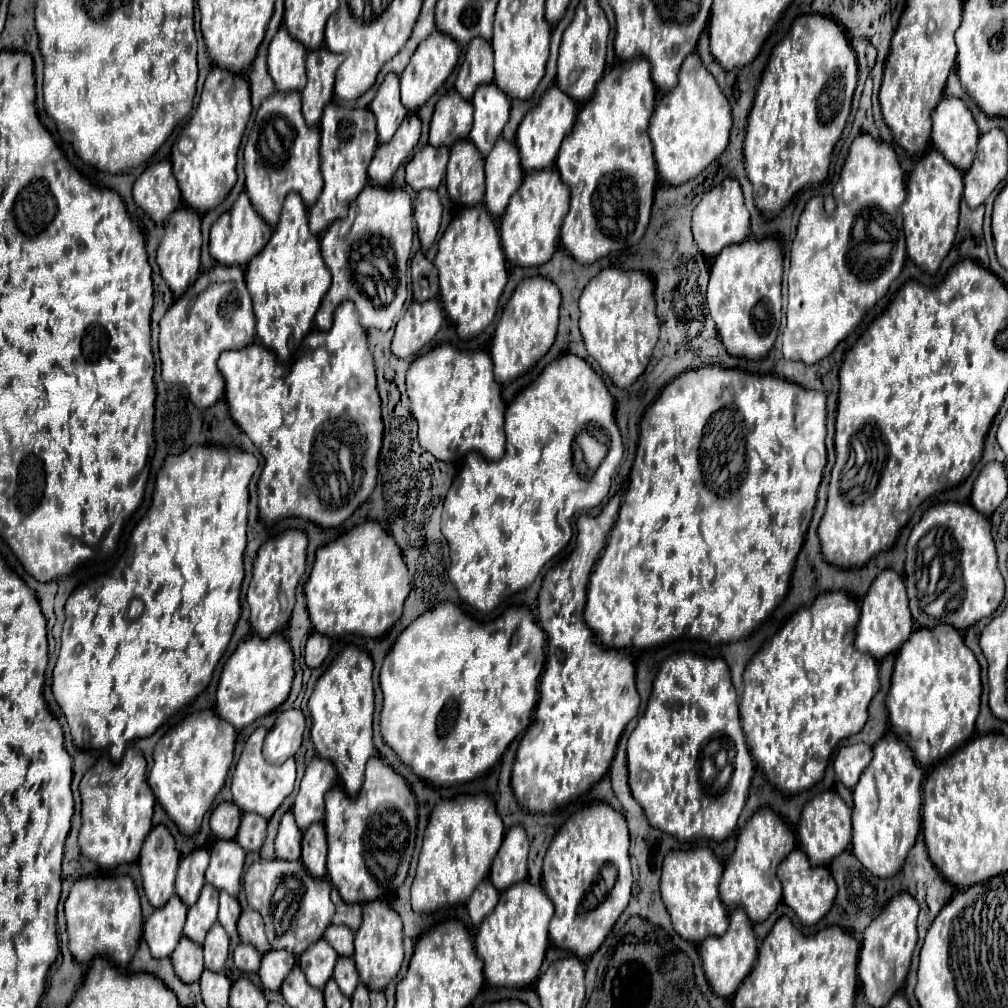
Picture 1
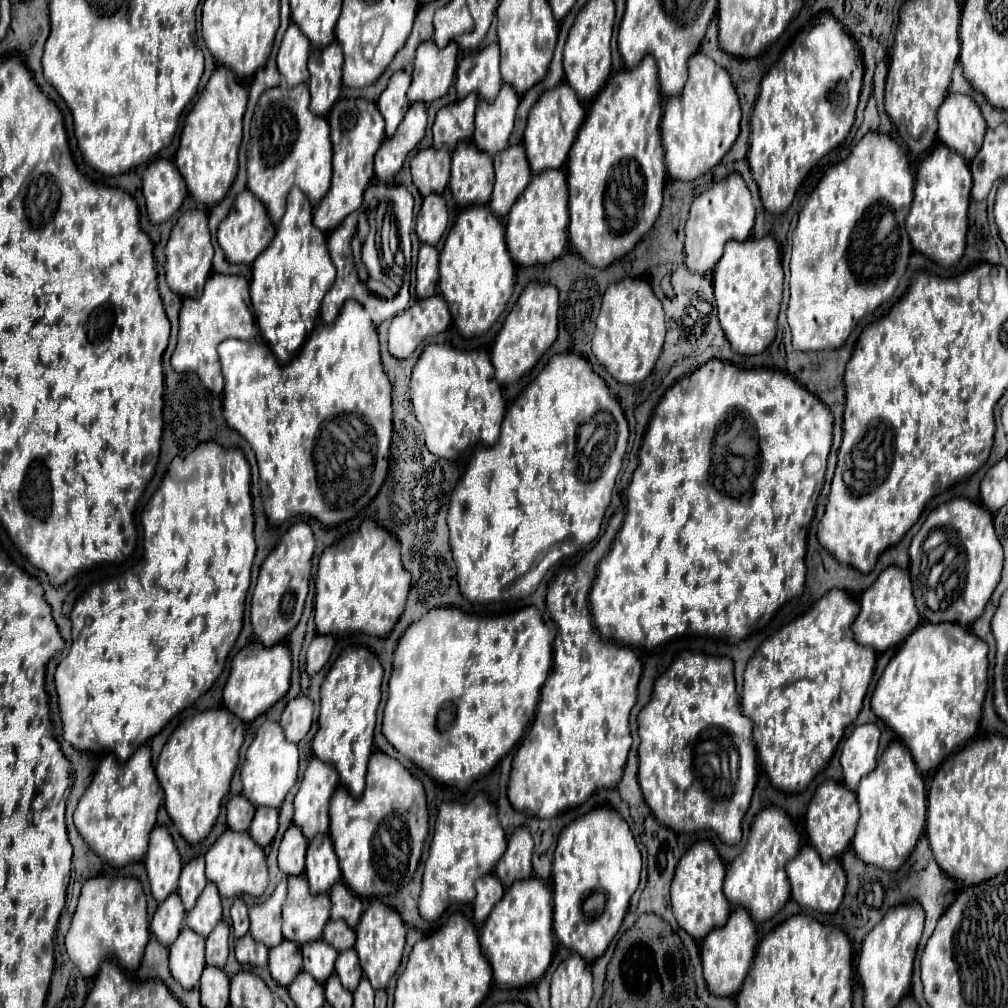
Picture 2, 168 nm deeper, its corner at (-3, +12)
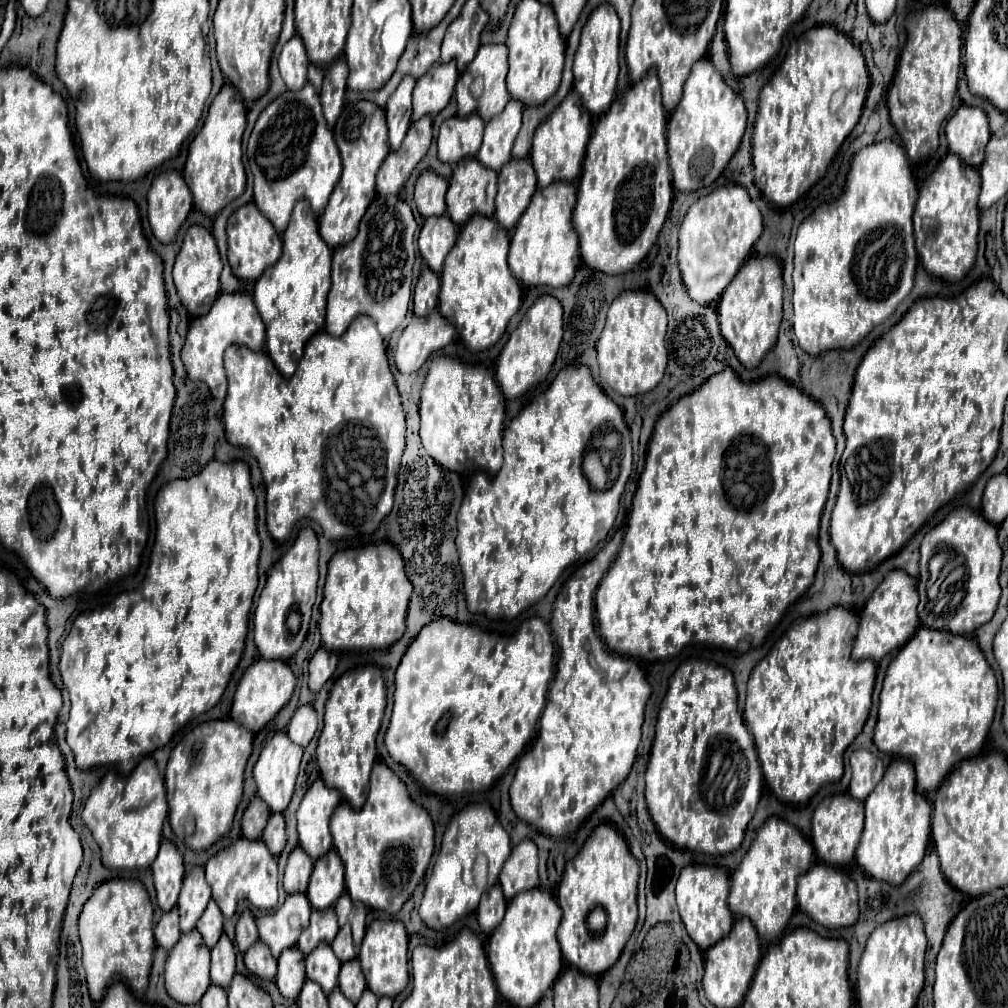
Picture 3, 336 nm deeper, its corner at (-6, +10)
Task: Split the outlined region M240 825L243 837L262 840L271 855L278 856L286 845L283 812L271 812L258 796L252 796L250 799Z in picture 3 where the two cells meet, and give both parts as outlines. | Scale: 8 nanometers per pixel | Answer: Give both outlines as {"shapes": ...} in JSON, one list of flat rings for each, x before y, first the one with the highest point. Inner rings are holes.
{"shapes":[[[252,796,240,821,242,836,250,840,259,839,265,830,270,813,269,807,260,797]],[[271,812,261,837,271,855,278,856,286,845,285,819,283,812]]]}

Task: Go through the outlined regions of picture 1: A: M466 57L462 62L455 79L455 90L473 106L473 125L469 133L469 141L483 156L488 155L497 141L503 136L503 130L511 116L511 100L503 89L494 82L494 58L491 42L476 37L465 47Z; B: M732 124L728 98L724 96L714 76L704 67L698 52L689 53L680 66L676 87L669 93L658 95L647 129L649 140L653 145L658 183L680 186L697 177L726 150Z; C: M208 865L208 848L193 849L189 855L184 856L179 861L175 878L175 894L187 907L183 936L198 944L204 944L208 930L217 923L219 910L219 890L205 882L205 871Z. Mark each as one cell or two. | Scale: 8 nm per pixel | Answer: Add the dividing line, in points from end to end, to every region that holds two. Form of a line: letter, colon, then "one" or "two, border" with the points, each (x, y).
A: two, border (493, 82), (489, 81), (480, 84), (472, 93), (471, 100)
B: one
C: two, border (205, 882), (201, 886), (195, 901), (187, 908)

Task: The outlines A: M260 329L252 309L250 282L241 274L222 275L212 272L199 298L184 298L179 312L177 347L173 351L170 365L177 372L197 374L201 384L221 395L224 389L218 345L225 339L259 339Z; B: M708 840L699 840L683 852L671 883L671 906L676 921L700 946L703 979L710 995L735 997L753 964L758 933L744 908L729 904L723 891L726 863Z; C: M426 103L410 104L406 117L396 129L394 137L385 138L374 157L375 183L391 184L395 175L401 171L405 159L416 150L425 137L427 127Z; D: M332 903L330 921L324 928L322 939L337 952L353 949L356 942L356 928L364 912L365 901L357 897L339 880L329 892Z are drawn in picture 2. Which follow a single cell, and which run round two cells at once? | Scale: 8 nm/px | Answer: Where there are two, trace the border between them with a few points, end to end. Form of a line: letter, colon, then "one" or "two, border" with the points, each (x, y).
A: one
B: two, border (733, 907), (726, 921), (721, 926), (714, 928), (699, 943)
C: one
D: two, border (330, 920), (341, 919), (355, 930)

